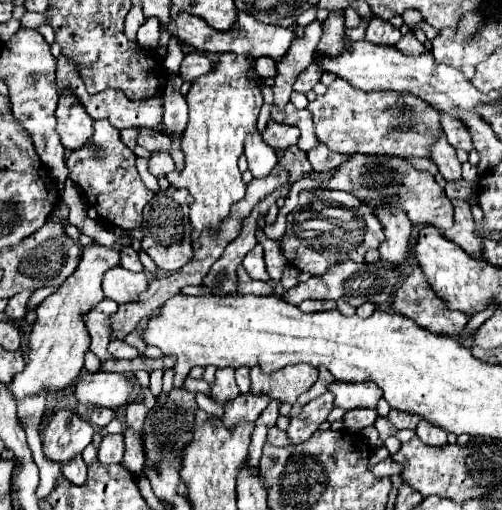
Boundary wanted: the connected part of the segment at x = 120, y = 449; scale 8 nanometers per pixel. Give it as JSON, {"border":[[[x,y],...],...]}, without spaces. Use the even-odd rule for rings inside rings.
{"border":[[[104,435],[98,447],[98,461],[102,465],[120,463],[124,457],[124,437],[122,435]]]}

